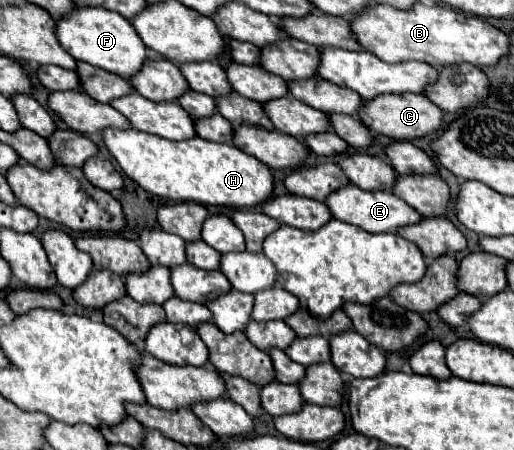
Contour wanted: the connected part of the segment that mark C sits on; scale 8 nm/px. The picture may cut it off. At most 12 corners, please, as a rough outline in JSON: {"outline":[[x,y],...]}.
{"outline":[[419,93],[379,95],[357,111],[375,133],[407,141],[443,127]]}

